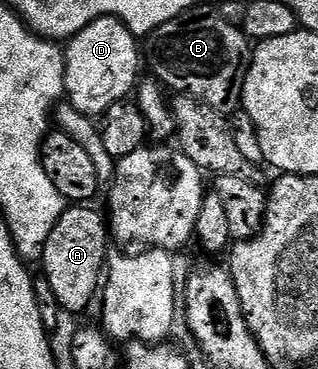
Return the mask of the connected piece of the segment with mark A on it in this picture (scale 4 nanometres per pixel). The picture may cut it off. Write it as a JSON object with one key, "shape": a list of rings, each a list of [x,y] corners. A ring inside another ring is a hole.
{"shape":[[[71,205],[64,211],[61,221],[53,225],[53,233],[49,233],[49,241],[43,250],[41,260],[41,274],[49,281],[53,293],[57,297],[60,308],[64,312],[86,312],[89,301],[100,294],[101,284],[105,279],[105,264],[109,258],[107,243],[109,244],[109,223],[102,210],[94,211],[91,205]]]}

